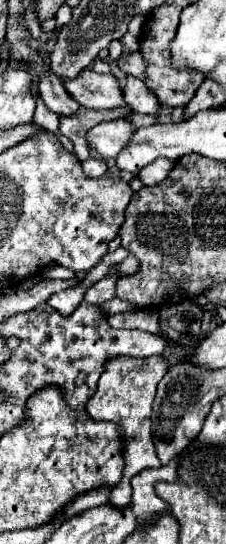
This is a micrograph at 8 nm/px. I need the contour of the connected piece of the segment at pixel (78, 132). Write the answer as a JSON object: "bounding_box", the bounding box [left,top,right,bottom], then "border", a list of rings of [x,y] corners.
{"bounding_box":[59,106,131,158],"border":[[[125,106],[125,108],[115,108],[115,110],[87,110],[87,108],[81,108],[79,114],[71,116],[71,118],[59,118],[59,132],[63,136],[67,136],[73,146],[75,146],[75,152],[79,152],[79,158],[87,158],[89,156],[89,150],[87,150],[87,142],[85,142],[85,134],[89,128],[93,128],[95,124],[103,122],[103,120],[113,120],[113,118],[119,118],[119,116],[125,116],[129,114],[131,108]]]}

